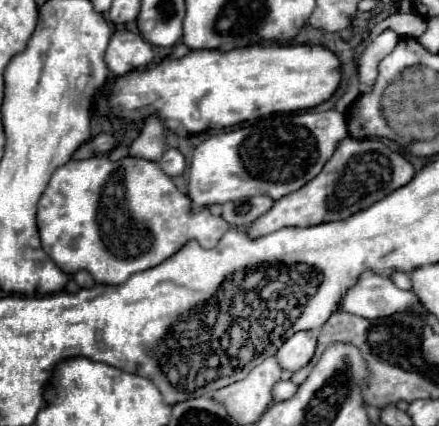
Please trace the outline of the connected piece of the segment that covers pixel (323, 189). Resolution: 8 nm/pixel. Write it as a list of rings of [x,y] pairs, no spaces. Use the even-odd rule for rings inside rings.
[[[348,136],[338,144],[334,156],[326,162],[326,166],[314,180],[304,184],[300,190],[290,192],[276,200],[274,206],[266,214],[258,216],[252,224],[248,224],[244,232],[250,238],[260,238],[286,226],[306,228],[318,226],[322,222],[346,220],[352,214],[366,210],[374,202],[386,198],[394,190],[406,186],[412,180],[412,176],[414,176],[412,164],[404,156],[382,144],[378,138],[354,140],[352,136]]]

